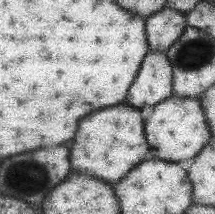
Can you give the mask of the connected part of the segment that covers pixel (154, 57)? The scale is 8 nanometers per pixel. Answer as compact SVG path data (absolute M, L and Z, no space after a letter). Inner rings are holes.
M151 51L145 55L141 68L127 90L125 102L143 108L143 112L172 95L171 65L164 51Z

